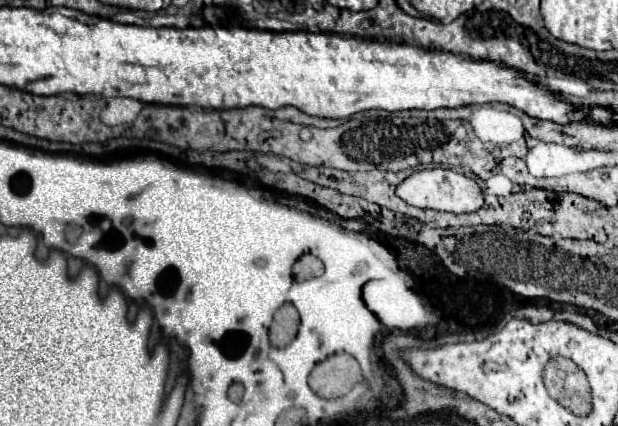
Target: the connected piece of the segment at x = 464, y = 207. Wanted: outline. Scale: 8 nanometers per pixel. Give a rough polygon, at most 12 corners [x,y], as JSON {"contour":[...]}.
{"contour":[[452,169],[414,171],[396,195],[418,209],[474,213],[478,183]]}

